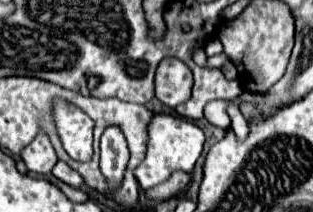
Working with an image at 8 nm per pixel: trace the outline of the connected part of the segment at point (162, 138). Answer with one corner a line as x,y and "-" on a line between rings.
155,114
151,124
149,124
149,144
147,144
147,156
145,160
133,170
139,186
143,190
149,190
161,182
165,182
175,170
191,172
197,158
201,156
203,150
203,130
181,116
171,116
171,114

